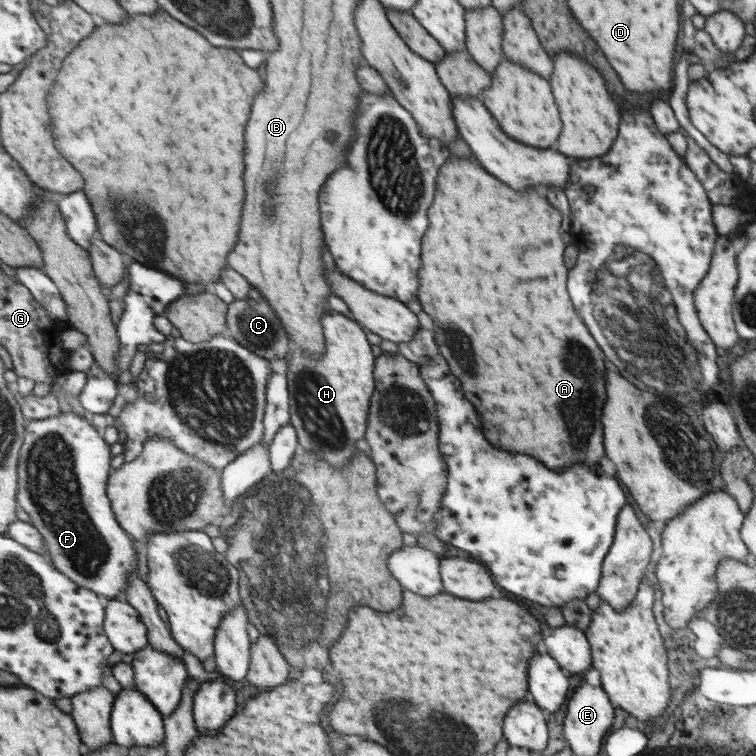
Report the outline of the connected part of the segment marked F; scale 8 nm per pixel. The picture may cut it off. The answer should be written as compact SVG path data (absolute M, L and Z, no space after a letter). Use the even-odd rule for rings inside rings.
M71 410L58 415L31 421L26 426L26 437L20 456L19 508L29 512L31 522L44 538L46 554L73 582L96 591L104 598L125 598L132 572L137 566L137 552L133 548L132 535L120 525L113 512L112 499L108 495L108 478L111 468L111 446L103 440L89 416L79 416Z

